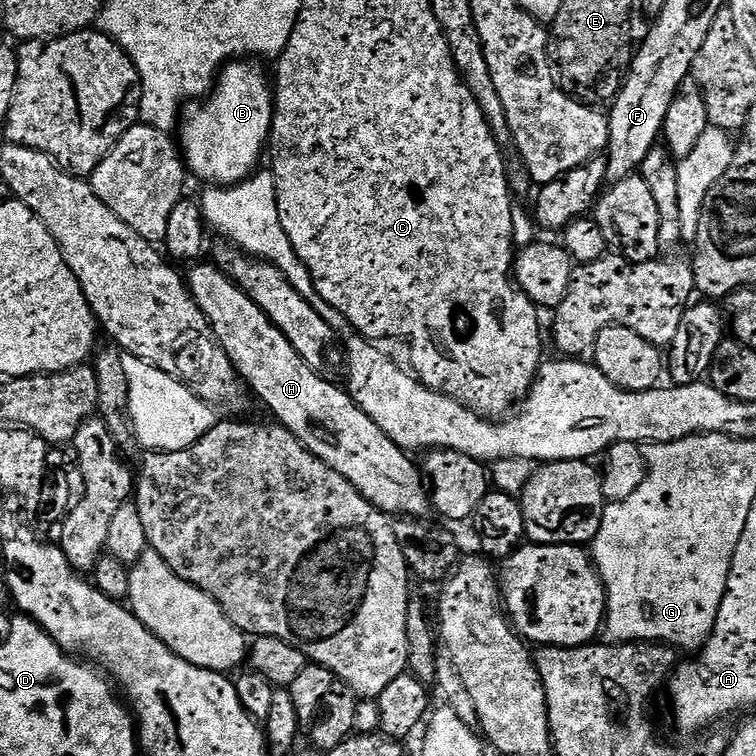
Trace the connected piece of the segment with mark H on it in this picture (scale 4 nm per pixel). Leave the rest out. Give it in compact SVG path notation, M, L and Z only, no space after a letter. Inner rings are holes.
M197 262L187 269L186 283L188 293L202 310L208 320L217 342L226 350L230 362L236 367L236 375L245 385L252 387L252 392L273 412L280 427L286 429L298 443L310 454L314 454L326 466L330 466L342 478L346 478L358 489L367 500L385 514L393 514L400 518L420 518L430 508L430 493L426 481L411 455L399 448L394 441L375 424L343 387L335 388L328 380L323 380L321 373L311 368L306 361L290 346L286 334L278 330L270 322L270 318L240 289L239 284L229 279L215 263Z

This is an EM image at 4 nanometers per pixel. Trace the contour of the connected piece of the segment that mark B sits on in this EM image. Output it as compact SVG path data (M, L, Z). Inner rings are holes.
M237 58L220 69L215 85L207 96L199 102L192 102L183 109L178 125L178 147L187 171L192 172L208 186L227 186L241 184L257 171L256 163L260 160L260 151L265 151L272 130L272 110L274 92L270 80L264 77L259 63L248 58Z

